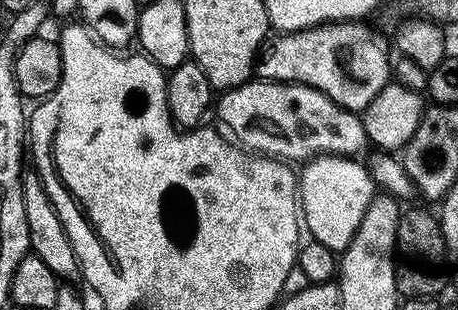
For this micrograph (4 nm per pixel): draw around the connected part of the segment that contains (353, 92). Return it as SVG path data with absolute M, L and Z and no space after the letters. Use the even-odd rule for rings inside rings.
M341 21L338 23L319 23L316 27L316 77L300 77L300 83L307 87L318 89L322 93L326 93L326 97L330 97L330 101L334 101L342 109L347 111L355 111L357 113L364 111L366 105L370 105L370 101L374 101L374 97L378 93L382 93L382 89L393 78L392 75L392 59L388 56L388 47L390 51L390 43L383 39L378 32L372 27L367 27L364 21Z

